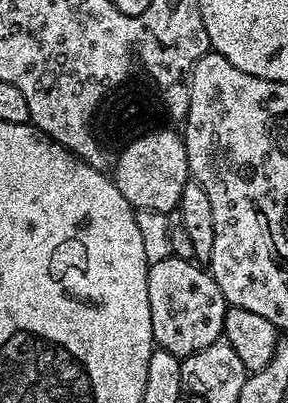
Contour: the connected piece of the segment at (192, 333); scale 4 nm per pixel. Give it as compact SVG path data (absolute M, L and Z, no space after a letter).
M172 256L150 263L147 268L146 293L149 296L149 320L153 324L153 336L158 349L173 352L173 356L182 360L193 356L193 352L201 352L201 348L209 348L209 344L223 337L228 304L221 288L217 288L217 280L213 280L211 273L204 269L198 261Z

